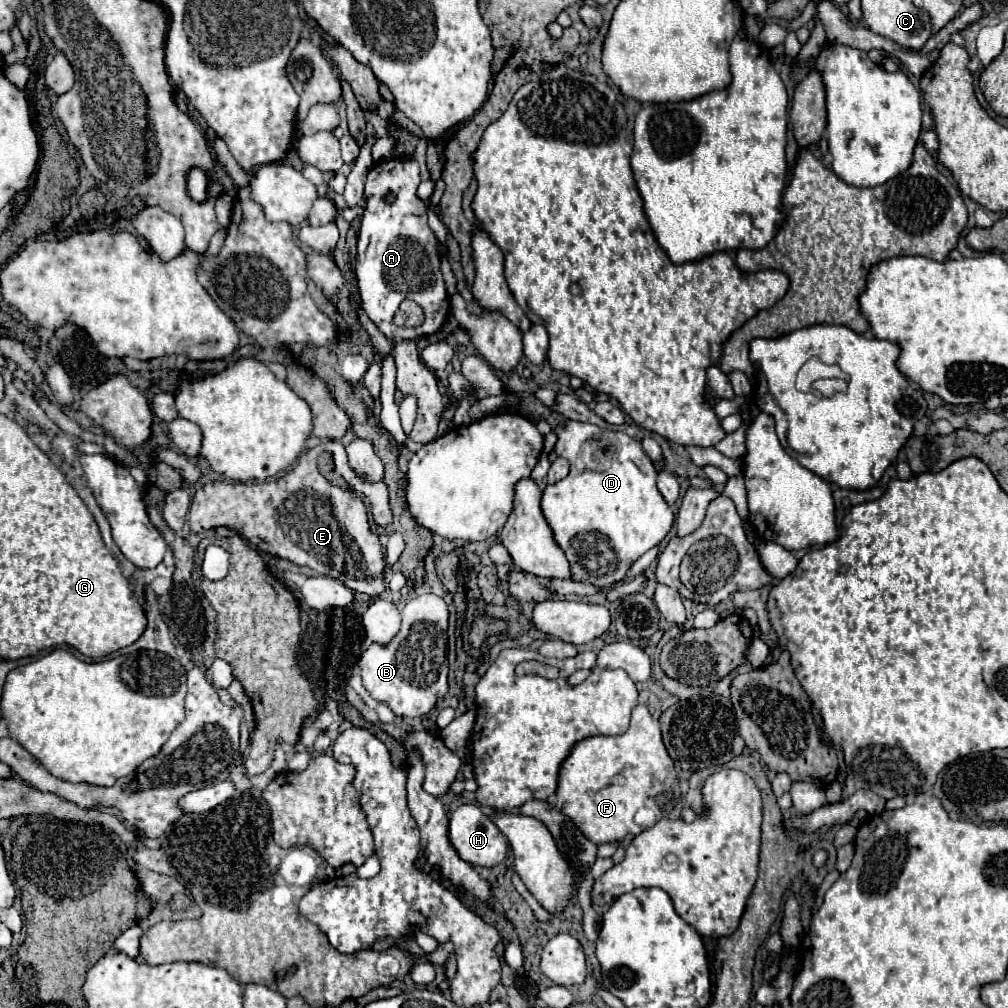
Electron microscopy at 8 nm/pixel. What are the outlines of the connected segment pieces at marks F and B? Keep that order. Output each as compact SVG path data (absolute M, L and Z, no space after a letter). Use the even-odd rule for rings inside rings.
M638 704L632 710L630 728L628 728L626 734L622 734L622 736L592 736L592 738L586 738L586 740L578 742L574 746L574 750L564 760L562 770L560 770L560 780L558 780L558 792L556 792L554 806L564 816L568 816L588 840L592 840L598 846L600 844L616 844L626 834L640 834L646 826L636 824L634 814L642 806L656 808L656 814L658 814L656 818L670 818L670 820L680 818L682 796L680 796L680 788L678 788L678 774L676 774L672 758L668 756L666 746L662 744L660 724L658 724L658 720L654 720L650 716L650 712L644 704ZM658 774L668 776L670 784L668 784L666 792L656 792L662 784Z
M420 594L404 606L402 626L396 638L392 638L388 646L372 642L362 652L360 674L364 688L374 700L390 706L396 716L424 716L436 706L436 700L448 692L448 616L448 604L444 602L444 598L436 594Z

